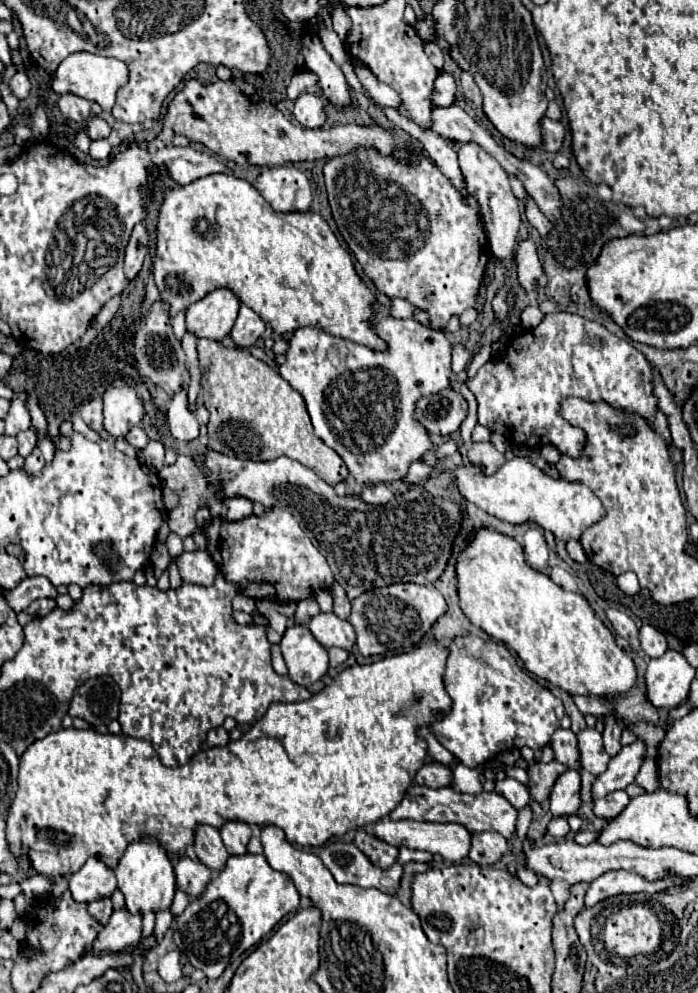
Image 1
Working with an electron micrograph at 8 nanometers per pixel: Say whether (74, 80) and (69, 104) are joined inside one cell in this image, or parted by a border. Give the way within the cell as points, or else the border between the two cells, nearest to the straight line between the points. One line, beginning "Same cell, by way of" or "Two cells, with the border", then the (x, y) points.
Two cells, with the border (56, 97), (65, 95), (66, 93), (72, 93), (72, 95), (77, 95), (78, 97), (83, 97), (84, 99), (93, 102)

